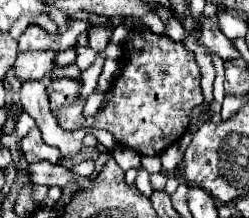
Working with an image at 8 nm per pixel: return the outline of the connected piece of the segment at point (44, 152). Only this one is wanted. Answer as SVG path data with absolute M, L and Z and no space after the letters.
M31 128L29 134L21 140L21 154L29 164L39 162L39 160L47 160L47 162L57 164L61 160L61 152L53 146L47 146L37 128Z

